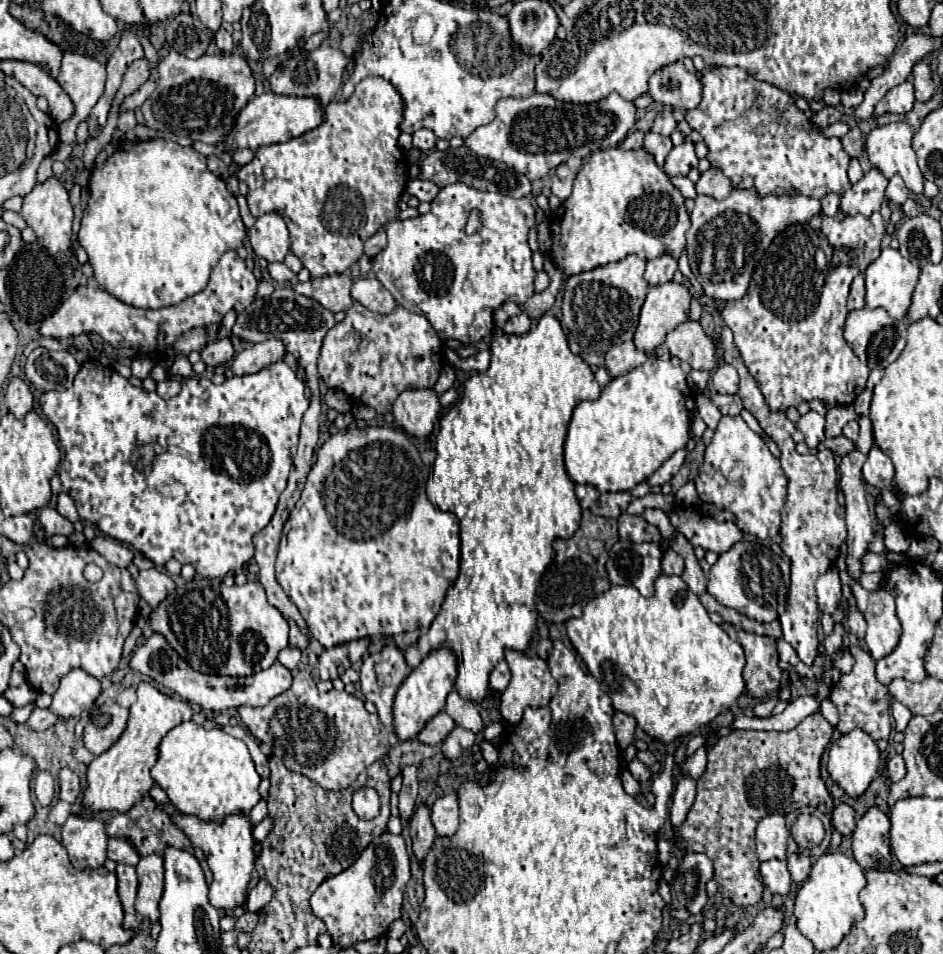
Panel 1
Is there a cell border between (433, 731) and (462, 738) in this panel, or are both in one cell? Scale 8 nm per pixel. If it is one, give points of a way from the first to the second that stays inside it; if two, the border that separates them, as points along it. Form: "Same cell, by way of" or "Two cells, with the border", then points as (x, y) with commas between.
Two cells, with the border (439, 747), (439, 745), (441, 745), (442, 742), (447, 738), (447, 735), (456, 727), (456, 724)

